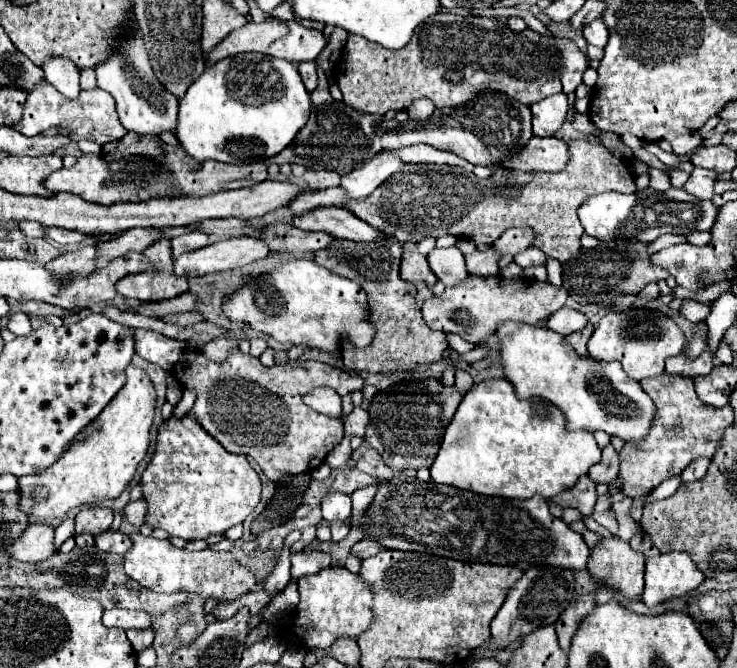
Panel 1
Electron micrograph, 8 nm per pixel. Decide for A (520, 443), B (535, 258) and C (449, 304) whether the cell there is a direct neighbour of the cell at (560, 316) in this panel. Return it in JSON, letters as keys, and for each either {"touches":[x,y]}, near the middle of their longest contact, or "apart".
{"A":"apart","B":"apart","C":{"touches":[556,310]}}

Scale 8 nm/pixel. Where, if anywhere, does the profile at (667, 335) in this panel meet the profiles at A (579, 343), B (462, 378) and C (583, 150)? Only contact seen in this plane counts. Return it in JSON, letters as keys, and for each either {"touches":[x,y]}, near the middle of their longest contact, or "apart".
{"A":{"touches":[588,340]},"B":"apart","C":"apart"}

